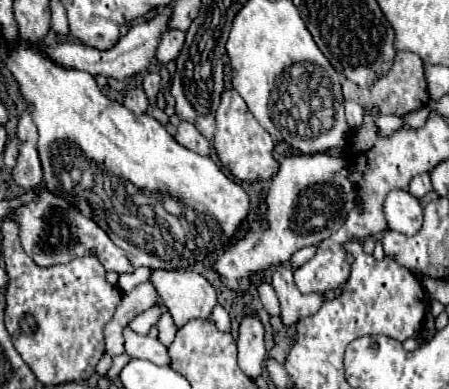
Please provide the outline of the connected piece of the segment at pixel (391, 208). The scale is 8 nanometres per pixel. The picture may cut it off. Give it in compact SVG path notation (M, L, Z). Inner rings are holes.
M391 190L385 198L385 218L391 230L413 236L423 224L423 206L409 190Z

